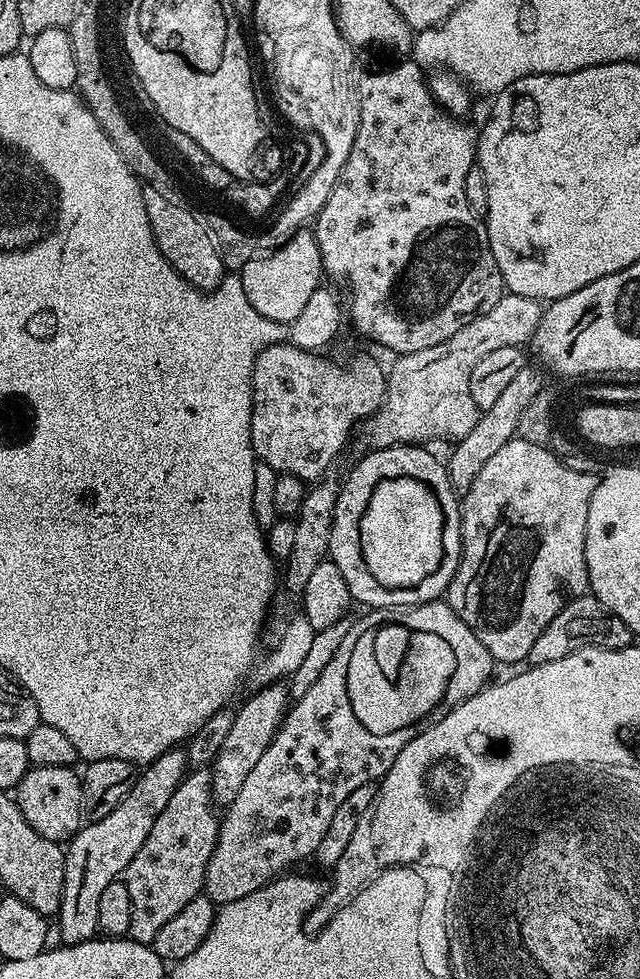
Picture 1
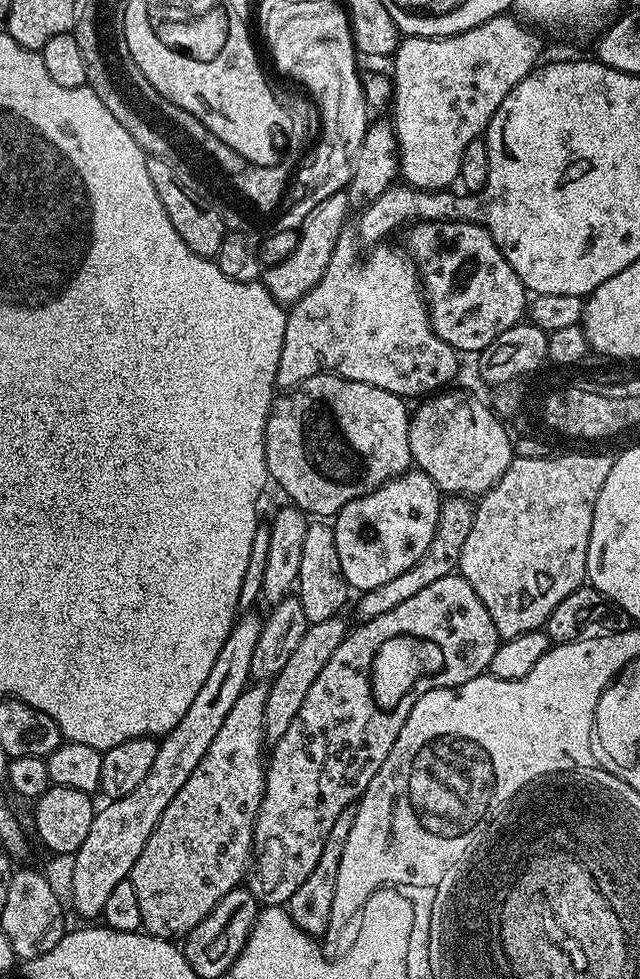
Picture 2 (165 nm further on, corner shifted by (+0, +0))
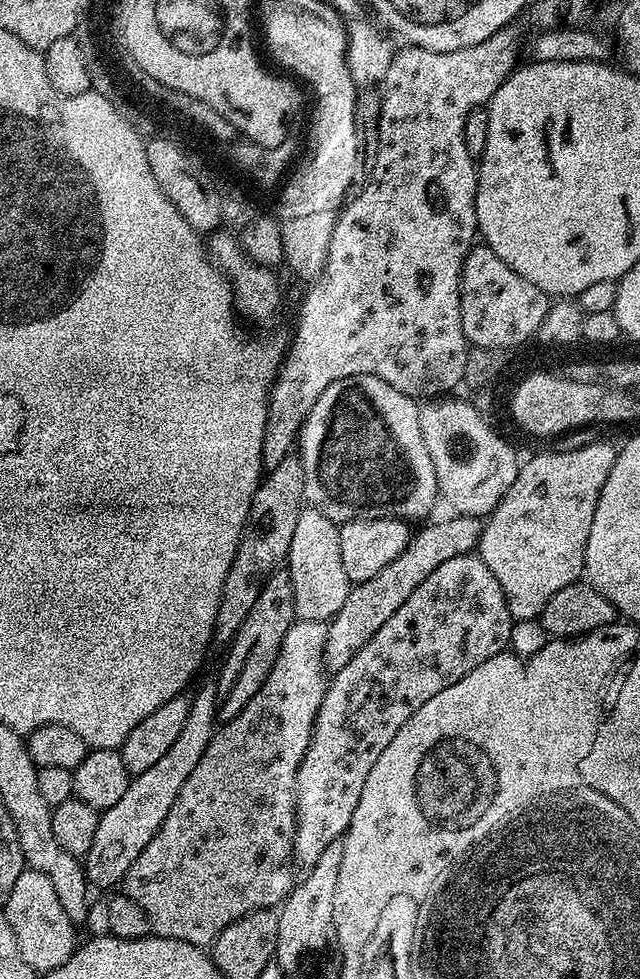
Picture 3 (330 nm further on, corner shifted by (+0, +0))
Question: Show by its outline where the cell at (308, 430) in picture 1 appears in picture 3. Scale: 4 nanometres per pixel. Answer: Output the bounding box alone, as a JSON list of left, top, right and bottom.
[298,376,440,525]

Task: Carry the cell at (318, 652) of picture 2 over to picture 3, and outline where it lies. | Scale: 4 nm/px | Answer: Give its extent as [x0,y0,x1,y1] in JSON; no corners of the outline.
[324,514,482,673]

